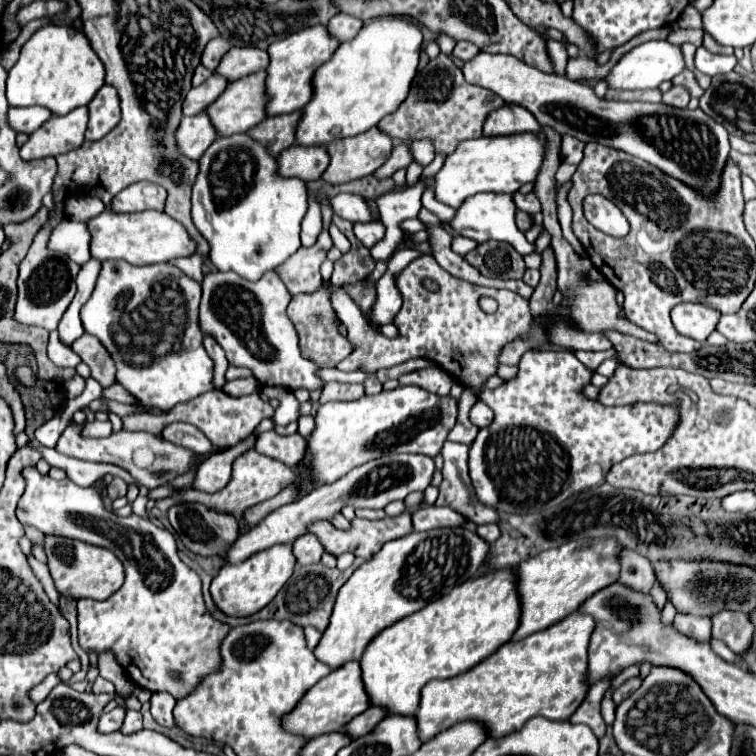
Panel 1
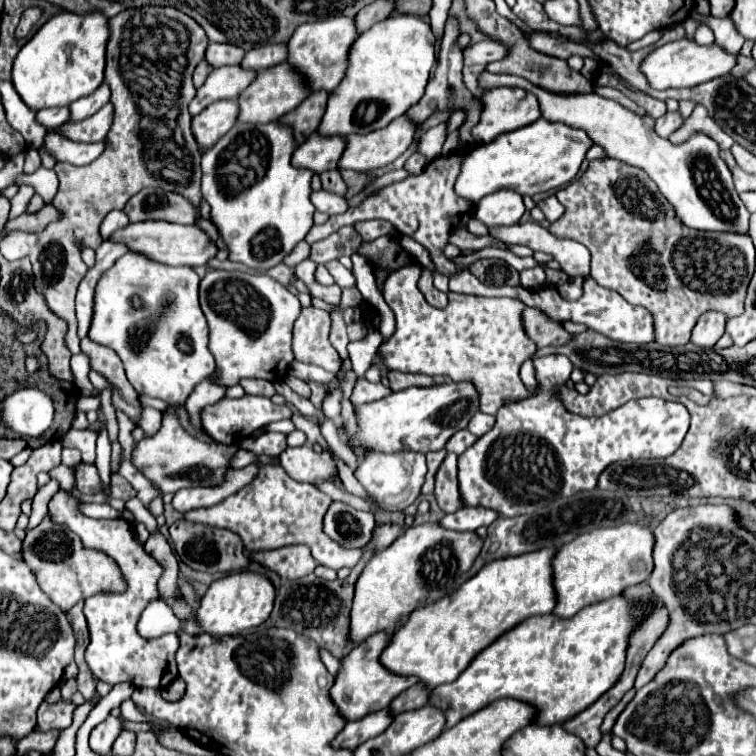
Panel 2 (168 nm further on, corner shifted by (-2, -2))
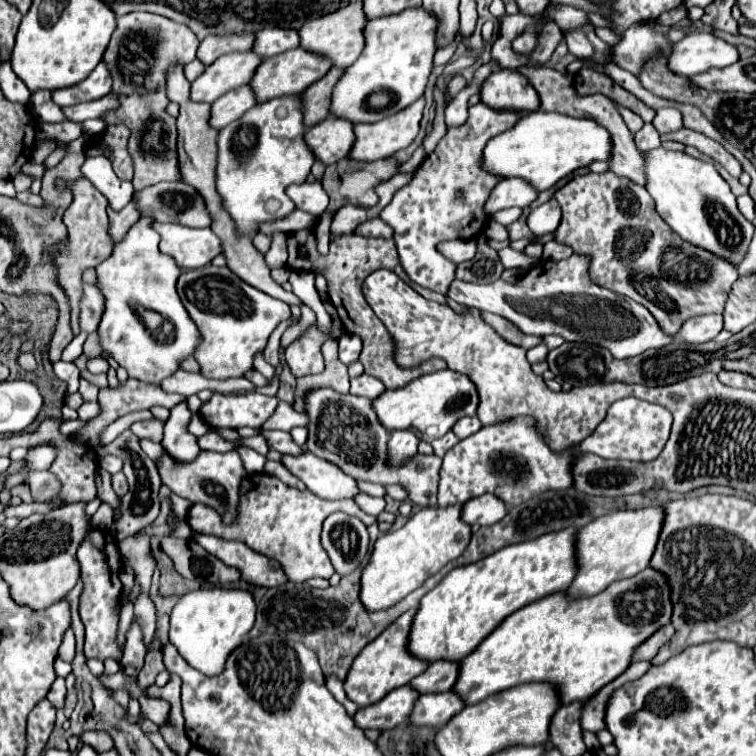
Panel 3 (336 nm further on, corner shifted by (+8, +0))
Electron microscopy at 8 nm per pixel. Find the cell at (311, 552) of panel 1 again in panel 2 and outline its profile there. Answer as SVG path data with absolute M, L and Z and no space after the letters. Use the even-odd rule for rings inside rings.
M286 545L266 553L252 553L250 559L274 569L278 575L284 575L288 579L304 577L316 567L316 561L306 545Z

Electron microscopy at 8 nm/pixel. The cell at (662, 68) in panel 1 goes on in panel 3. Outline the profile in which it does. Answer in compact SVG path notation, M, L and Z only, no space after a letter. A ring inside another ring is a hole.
M692 33L674 43L668 67L678 75L698 75L712 67L728 67L738 61L738 49L710 33Z

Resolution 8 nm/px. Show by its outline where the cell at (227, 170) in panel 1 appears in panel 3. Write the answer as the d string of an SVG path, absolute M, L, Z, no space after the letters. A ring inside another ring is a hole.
M284 95L252 107L240 119L226 125L218 131L218 167L216 167L216 187L220 197L224 199L224 209L236 221L238 233L254 235L258 225L264 221L274 221L286 217L292 209L292 199L284 193L292 183L304 183L310 175L310 167L316 161L312 149L304 141L304 115L302 115L302 95ZM274 199L280 203L276 211L268 211L266 203Z

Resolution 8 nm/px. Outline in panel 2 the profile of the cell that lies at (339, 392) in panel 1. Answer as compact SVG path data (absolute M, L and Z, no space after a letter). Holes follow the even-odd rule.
M358 379L356 385L354 385L354 391L352 391L352 405L362 405L362 403L370 403L374 399L382 399L390 393L390 389L382 383L370 383L366 379Z

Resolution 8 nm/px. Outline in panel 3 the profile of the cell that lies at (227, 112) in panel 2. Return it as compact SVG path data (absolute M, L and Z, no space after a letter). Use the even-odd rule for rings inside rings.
M242 85L236 87L232 91L228 91L226 95L222 95L210 109L210 125L214 129L222 129L228 123L232 123L234 119L240 119L248 109L252 109L256 105L256 95L252 91L250 85Z

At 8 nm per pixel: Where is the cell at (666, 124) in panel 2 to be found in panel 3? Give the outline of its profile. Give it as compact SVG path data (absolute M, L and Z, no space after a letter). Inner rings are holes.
M646 123L640 129L640 135L634 135L634 143L636 143L638 151L650 151L650 149L660 147L660 135L652 123Z

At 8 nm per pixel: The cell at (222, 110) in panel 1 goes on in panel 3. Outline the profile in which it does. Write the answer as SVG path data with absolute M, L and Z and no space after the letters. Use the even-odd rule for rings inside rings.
M296 47L296 49L290 49L290 51L284 51L280 55L264 59L264 63L258 67L254 79L250 81L250 85L256 91L258 103L264 103L272 97L302 93L306 87L310 87L312 83L322 79L330 71L330 67L332 67L330 59L324 59L322 55L316 55L310 51L304 51L302 47Z

